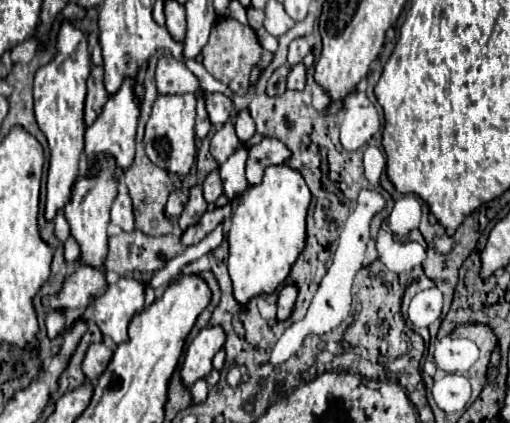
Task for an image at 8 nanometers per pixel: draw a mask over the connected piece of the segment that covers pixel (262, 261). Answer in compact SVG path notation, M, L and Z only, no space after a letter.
M288 165L268 167L260 185L250 185L238 207L230 217L230 279L234 297L240 307L248 307L258 295L274 293L290 275L292 265L306 245L306 211L310 205L310 191L302 175Z

